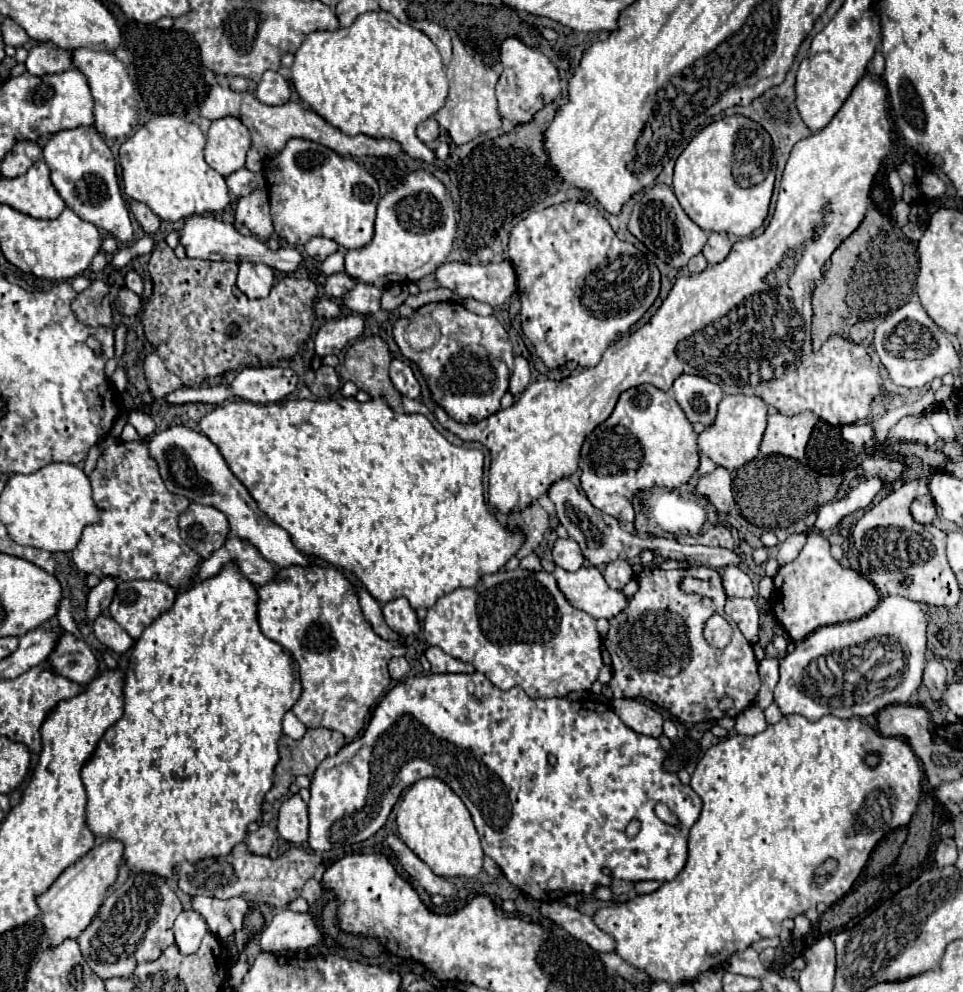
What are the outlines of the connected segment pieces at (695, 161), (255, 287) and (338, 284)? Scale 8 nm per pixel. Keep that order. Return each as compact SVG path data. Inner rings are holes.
M743 116L705 126L675 162L673 190L685 214L705 232L749 236L763 226L773 194L771 138L763 126Z
M239 264L237 286L249 298L265 298L273 286L273 270L263 264Z
M333 274L333 276L327 276L327 284L325 284L325 292L331 296L331 298L337 298L341 300L349 290L355 288L355 280L347 274Z

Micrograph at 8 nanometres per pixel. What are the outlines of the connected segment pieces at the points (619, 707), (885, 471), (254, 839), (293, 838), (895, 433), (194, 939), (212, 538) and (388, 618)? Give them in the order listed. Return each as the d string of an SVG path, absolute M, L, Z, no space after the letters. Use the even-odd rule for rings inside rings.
M627 698L611 700L611 708L631 730L653 738L659 738L663 734L663 718L653 708Z
M879 454L863 458L859 466L861 466L865 478L873 478L873 476L877 476L877 478L883 480L883 484L893 484L893 482L901 480L903 472L907 470L905 462L889 460L889 458Z
M261 826L259 830L251 832L249 838L247 838L247 848L253 852L253 854L259 854L259 856L267 856L271 846L273 846L273 840L277 838L275 830L269 828L269 826Z
M299 794L283 800L277 818L277 830L283 840L291 844L307 842L307 804L301 800Z
M905 416L901 418L887 434L887 442L921 442L925 446L935 446L939 442L939 436L931 428L931 424L925 418L913 418Z
M183 910L175 920L173 932L175 944L179 946L181 954L193 954L199 948L203 936L207 934L207 924L195 910Z
M189 504L179 516L181 538L197 554L213 554L223 546L229 534L227 518L221 510L203 504Z
M397 598L391 600L387 604L381 606L385 622L391 630L399 632L401 636L409 636L409 634L417 634L419 632L419 620L415 610L411 610L407 598Z

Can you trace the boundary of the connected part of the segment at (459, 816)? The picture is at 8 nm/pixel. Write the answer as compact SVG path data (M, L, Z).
M439 778L417 780L397 808L399 838L443 878L475 878L483 868L483 850L471 814L461 798Z

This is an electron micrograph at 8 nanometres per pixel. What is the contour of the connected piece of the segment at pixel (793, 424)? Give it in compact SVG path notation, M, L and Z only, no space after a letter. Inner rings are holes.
M811 412L797 416L771 414L767 422L767 430L761 442L761 454L783 454L789 458L803 458L813 426L817 424L817 416Z

